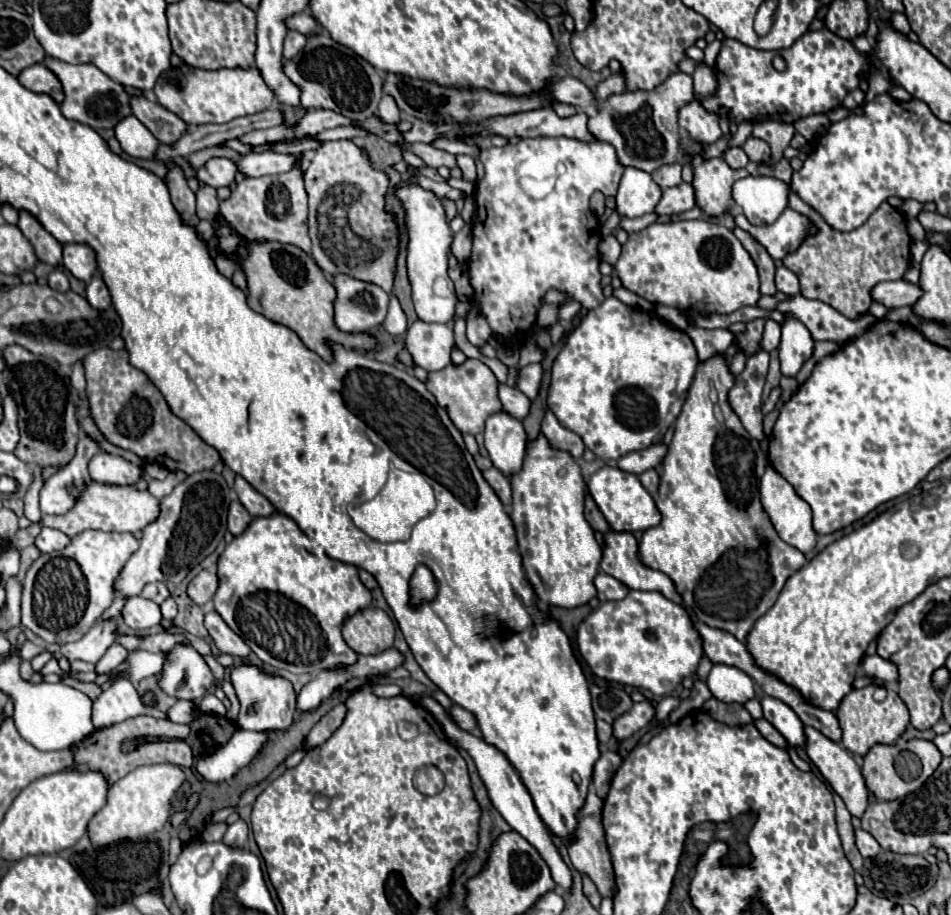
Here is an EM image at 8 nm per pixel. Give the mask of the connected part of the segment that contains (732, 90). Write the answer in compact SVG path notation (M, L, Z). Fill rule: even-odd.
M826 27L802 35L792 47L780 51L760 51L736 39L724 39L714 69L718 91L714 97L698 99L712 113L718 113L720 105L728 107L732 123L740 123L742 119L760 121L762 117L778 119L780 123L794 123L802 117L828 113L830 109L840 107L846 93L858 87L858 73L868 71L868 63L870 59L860 55L848 39L840 39ZM776 53L786 59L784 71L772 67L772 57Z

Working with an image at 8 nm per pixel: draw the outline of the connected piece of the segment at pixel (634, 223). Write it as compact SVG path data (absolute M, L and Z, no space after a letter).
M648 213L642 217L634 217L634 219L622 219L620 227L626 229L626 233L636 233L636 231L642 231L644 227L652 225L654 221L656 221L656 213Z

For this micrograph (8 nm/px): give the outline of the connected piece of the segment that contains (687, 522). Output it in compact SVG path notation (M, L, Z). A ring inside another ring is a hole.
M722 355L698 365L682 413L676 419L676 431L668 447L668 455L662 463L664 473L660 477L660 491L656 497L662 521L644 531L638 543L638 555L646 567L662 571L672 579L682 597L682 605L688 607L700 623L728 631L744 643L756 619L774 605L788 577L794 575L806 559L796 547L780 539L768 513L760 507L760 477L764 475L768 459L760 449L760 443L746 433L728 405L728 391L732 385L734 377L730 375Z

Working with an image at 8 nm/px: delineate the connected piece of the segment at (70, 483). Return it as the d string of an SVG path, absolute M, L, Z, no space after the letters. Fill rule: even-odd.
M80 435L76 457L70 461L70 465L52 475L40 491L42 513L58 515L72 509L72 503L76 503L76 495L80 495L80 487L92 481L88 475L88 461L98 451L100 447L90 437Z

